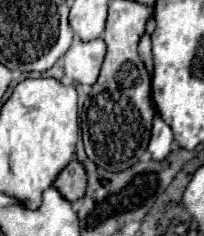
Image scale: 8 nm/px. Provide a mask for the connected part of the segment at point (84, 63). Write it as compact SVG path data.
M76 36L70 50L64 56L64 74L74 82L92 86L98 78L104 54L106 54L106 44L102 38L84 42L78 40Z

